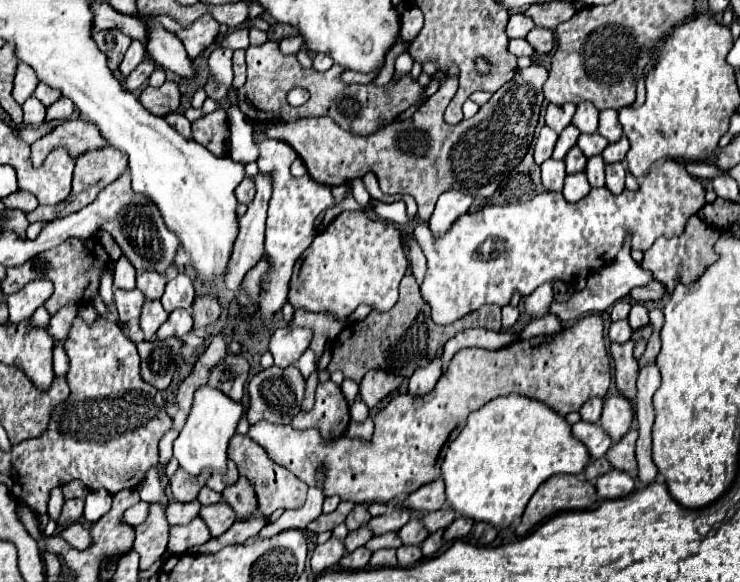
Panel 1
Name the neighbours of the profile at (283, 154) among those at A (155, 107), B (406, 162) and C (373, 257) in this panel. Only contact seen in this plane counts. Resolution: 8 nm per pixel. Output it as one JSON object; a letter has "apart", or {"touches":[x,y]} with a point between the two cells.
{"A":"apart","B":{"touches":[280,139]},"C":{"touches":[295,264]}}

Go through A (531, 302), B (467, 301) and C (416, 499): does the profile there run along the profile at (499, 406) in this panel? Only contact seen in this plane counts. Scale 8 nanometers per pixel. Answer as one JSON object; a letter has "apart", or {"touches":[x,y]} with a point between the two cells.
{"A":"apart","B":"apart","C":{"touches":[444,491]}}

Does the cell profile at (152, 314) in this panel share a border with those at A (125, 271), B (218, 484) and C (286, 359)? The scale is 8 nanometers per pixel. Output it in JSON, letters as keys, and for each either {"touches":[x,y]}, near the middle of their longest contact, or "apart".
{"A":"apart","B":"apart","C":"apart"}

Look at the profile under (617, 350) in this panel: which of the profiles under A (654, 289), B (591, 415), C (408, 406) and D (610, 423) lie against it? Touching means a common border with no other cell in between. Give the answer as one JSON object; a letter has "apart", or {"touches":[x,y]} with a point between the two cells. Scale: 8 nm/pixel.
{"A":"apart","B":"apart","C":{"touches":[611,360]},"D":{"touches":[625,397]}}

